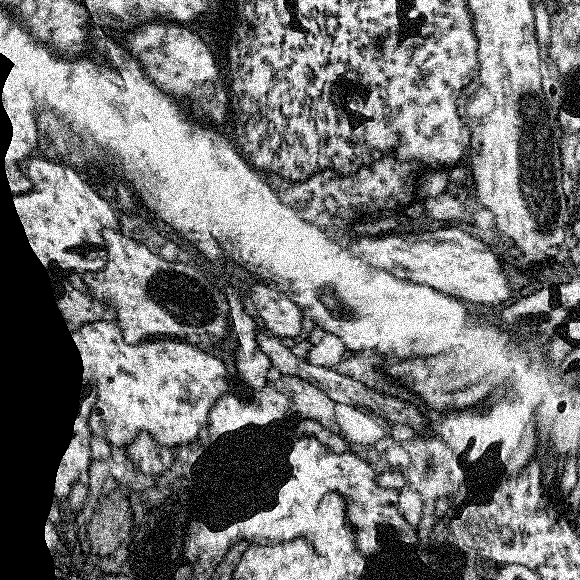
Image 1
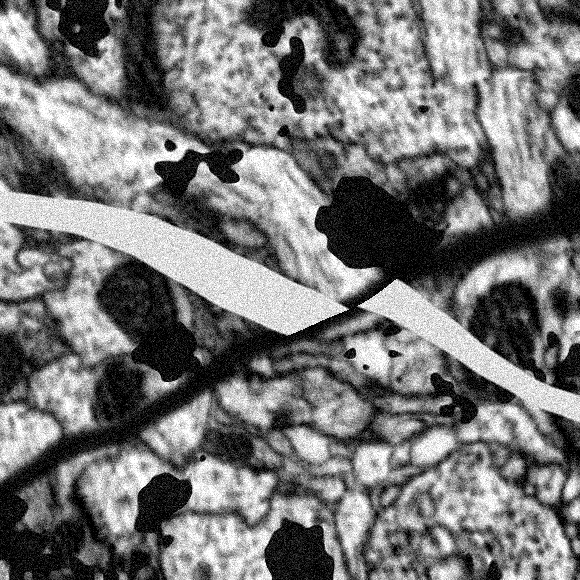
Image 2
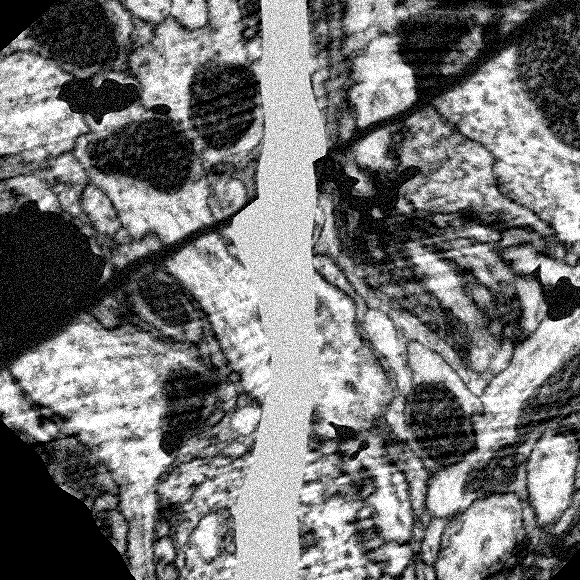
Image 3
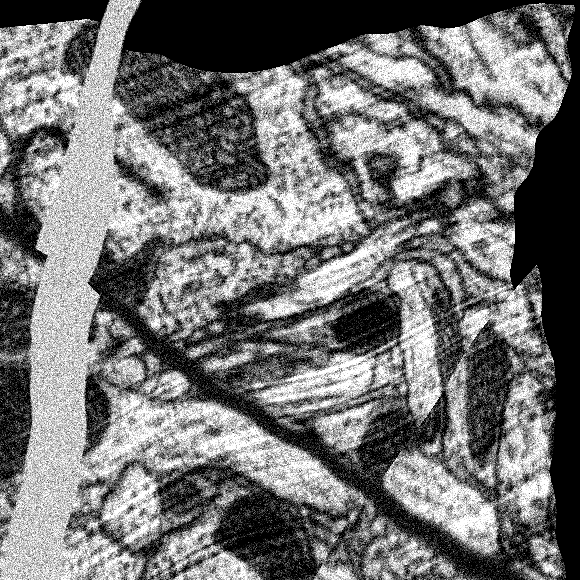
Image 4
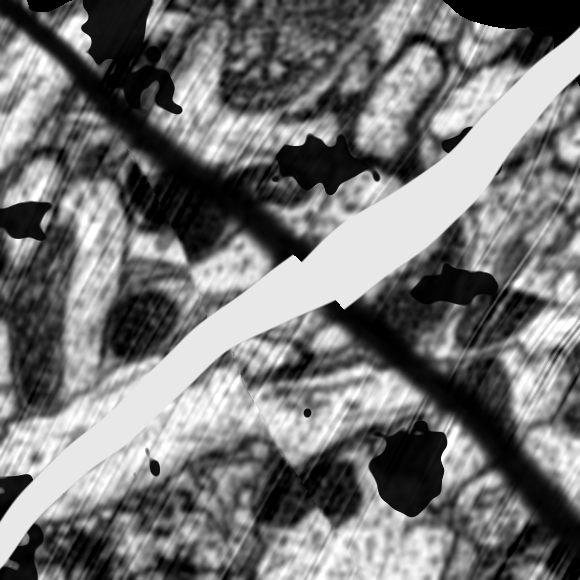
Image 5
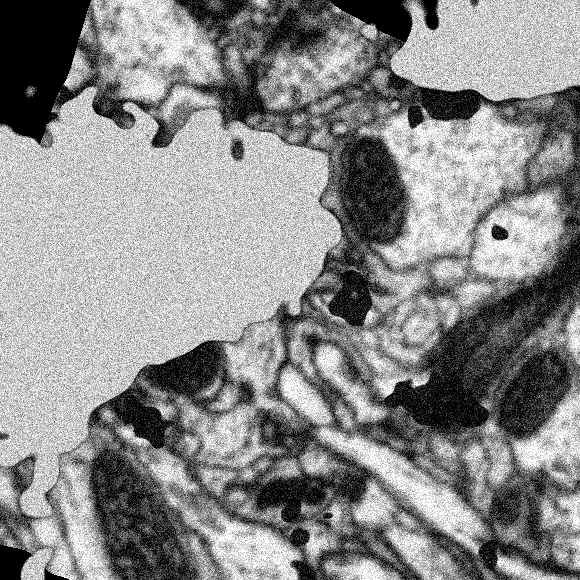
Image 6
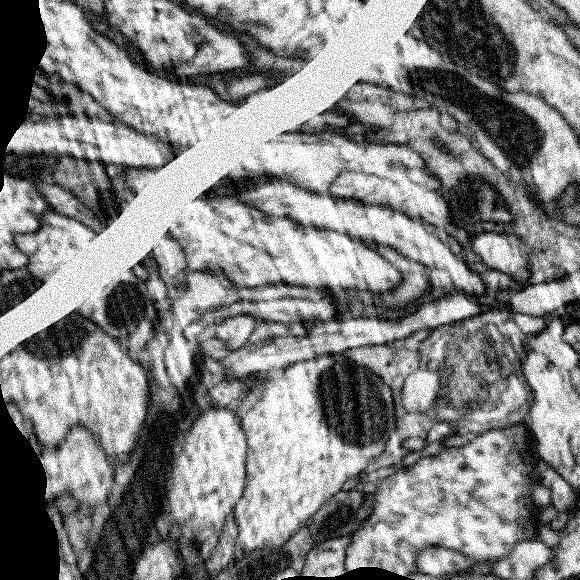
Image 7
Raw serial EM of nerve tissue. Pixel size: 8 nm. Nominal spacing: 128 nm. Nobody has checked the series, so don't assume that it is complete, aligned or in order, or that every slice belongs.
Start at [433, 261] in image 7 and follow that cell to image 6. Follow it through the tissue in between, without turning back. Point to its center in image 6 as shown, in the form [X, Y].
[310, 405]

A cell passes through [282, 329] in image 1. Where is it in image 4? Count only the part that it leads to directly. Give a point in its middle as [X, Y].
[172, 384]

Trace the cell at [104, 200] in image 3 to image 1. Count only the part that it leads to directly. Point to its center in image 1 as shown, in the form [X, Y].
[146, 455]

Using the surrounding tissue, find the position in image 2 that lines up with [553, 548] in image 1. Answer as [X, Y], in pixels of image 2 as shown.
[516, 503]

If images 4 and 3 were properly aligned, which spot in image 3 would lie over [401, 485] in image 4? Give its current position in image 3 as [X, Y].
[377, 438]

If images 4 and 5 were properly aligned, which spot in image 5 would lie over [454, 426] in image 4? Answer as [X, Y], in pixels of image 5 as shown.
[76, 355]

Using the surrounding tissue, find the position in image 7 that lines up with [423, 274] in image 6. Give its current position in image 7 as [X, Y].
[274, 370]

